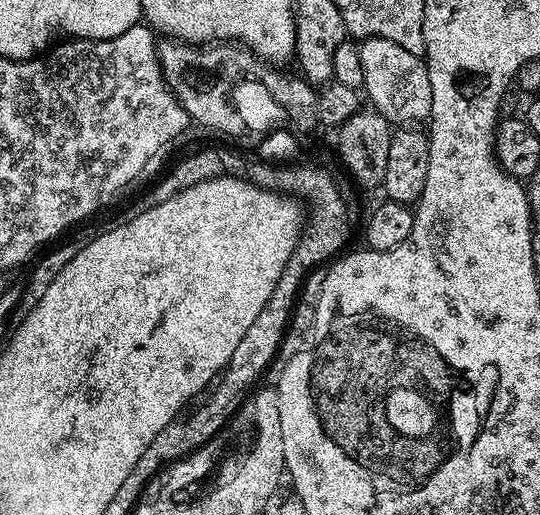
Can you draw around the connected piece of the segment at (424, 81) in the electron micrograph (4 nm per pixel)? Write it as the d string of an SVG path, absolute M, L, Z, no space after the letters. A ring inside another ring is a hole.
M367 38L360 43L359 60L363 60L363 94L387 121L401 128L426 121L431 112L431 80L422 55L407 52L386 38Z

